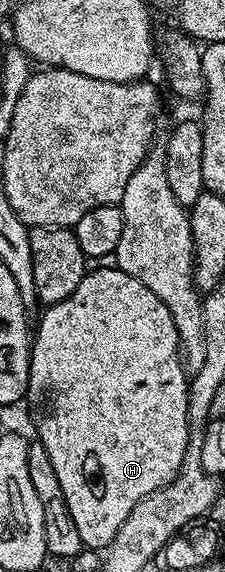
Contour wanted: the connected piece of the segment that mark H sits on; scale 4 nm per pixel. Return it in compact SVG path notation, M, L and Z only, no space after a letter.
M107 265L96 266L99 267L96 271L95 268L88 270L87 274L83 276L81 285L77 285L77 289L73 289L73 293L69 293L69 297L65 297L65 301L57 301L44 310L47 312L40 317L39 328L34 328L33 331L29 385L25 396L25 403L31 406L31 415L35 418L35 431L39 434L36 435L37 442L45 445L45 453L49 453L49 461L53 461L53 470L57 472L57 481L61 481L61 493L65 493L65 505L69 505L69 513L72 515L74 523L77 524L77 530L79 530L84 548L91 550L92 547L96 553L102 552L113 541L113 537L117 537L117 529L121 529L121 525L125 525L125 517L129 517L129 513L133 513L133 509L142 499L149 497L149 493L169 485L179 476L179 470L183 464L185 449L189 441L189 376L183 372L183 357L179 353L179 334L177 333L177 325L173 325L173 313L169 313L169 309L165 309L165 301L161 301L161 297L157 297L157 293L153 293L153 289L141 285L141 281L137 281L137 277L129 277L129 273L120 271L118 266L115 265L110 265L111 267L103 266Z

